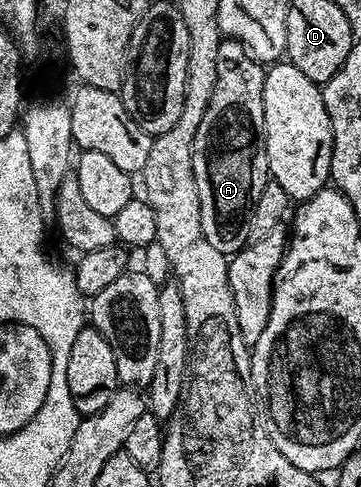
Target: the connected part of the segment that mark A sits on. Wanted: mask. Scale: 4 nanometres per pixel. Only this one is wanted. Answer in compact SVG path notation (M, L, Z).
M224 40L220 44L220 52L216 52L216 84L215 87L212 88L212 100L208 100L208 108L204 112L204 120L200 120L200 128L196 128L196 140L192 144L192 172L196 176L196 192L200 192L200 224L204 228L204 236L208 236L208 244L214 245L216 249L218 249L222 254L227 256L233 256L236 251L242 249L243 246L247 245L248 239L245 232L245 225L250 221L250 213L252 212L252 208L256 204L256 200L260 196L260 192L266 187L266 183L268 181L268 160L266 159L266 135L264 134L264 100L262 97L264 96L264 80L266 79L266 70L264 69L263 63L257 62L253 56L248 53L244 49L244 47L239 43L233 40Z

